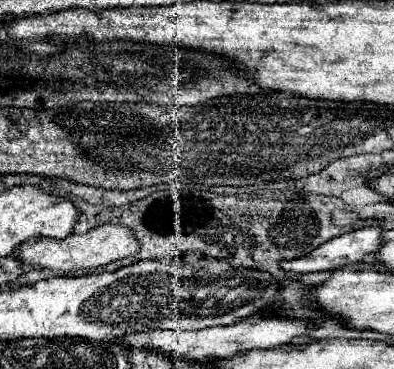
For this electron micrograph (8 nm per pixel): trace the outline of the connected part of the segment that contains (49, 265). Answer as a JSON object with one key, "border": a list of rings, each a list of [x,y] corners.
{"border":[[[106,223],[106,225],[90,229],[84,235],[70,235],[66,239],[30,237],[28,241],[24,241],[24,245],[20,245],[20,249],[16,249],[16,257],[24,265],[32,265],[32,267],[38,267],[38,269],[72,273],[72,271],[78,271],[78,269],[94,269],[94,267],[100,267],[100,265],[108,265],[112,261],[134,255],[138,249],[140,249],[140,245],[138,245],[136,237],[132,235],[132,231],[128,231],[128,227]]]}

